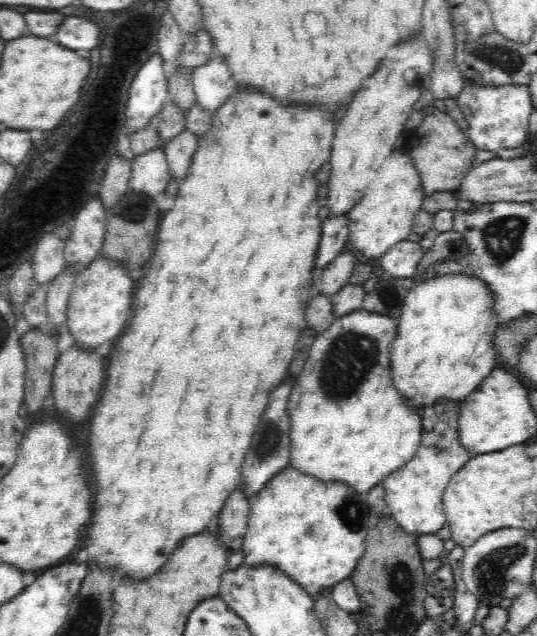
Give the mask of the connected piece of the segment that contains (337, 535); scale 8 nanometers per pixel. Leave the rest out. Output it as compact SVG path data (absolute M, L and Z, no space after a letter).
M288 463L250 499L247 531L242 544L244 561L250 565L272 562L272 565L292 576L314 598L322 589L331 588L343 578L351 576L364 554L371 515L368 502L368 492L358 493L346 485L346 481L324 482Z

